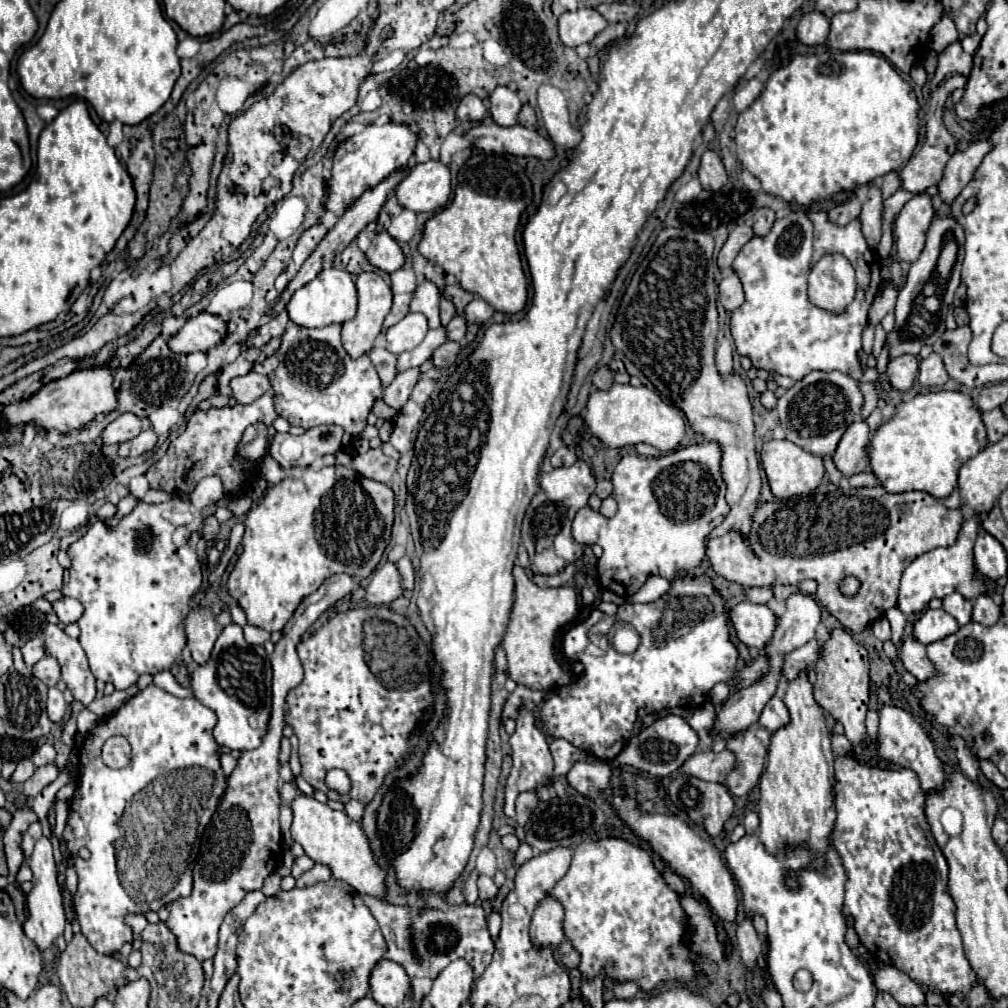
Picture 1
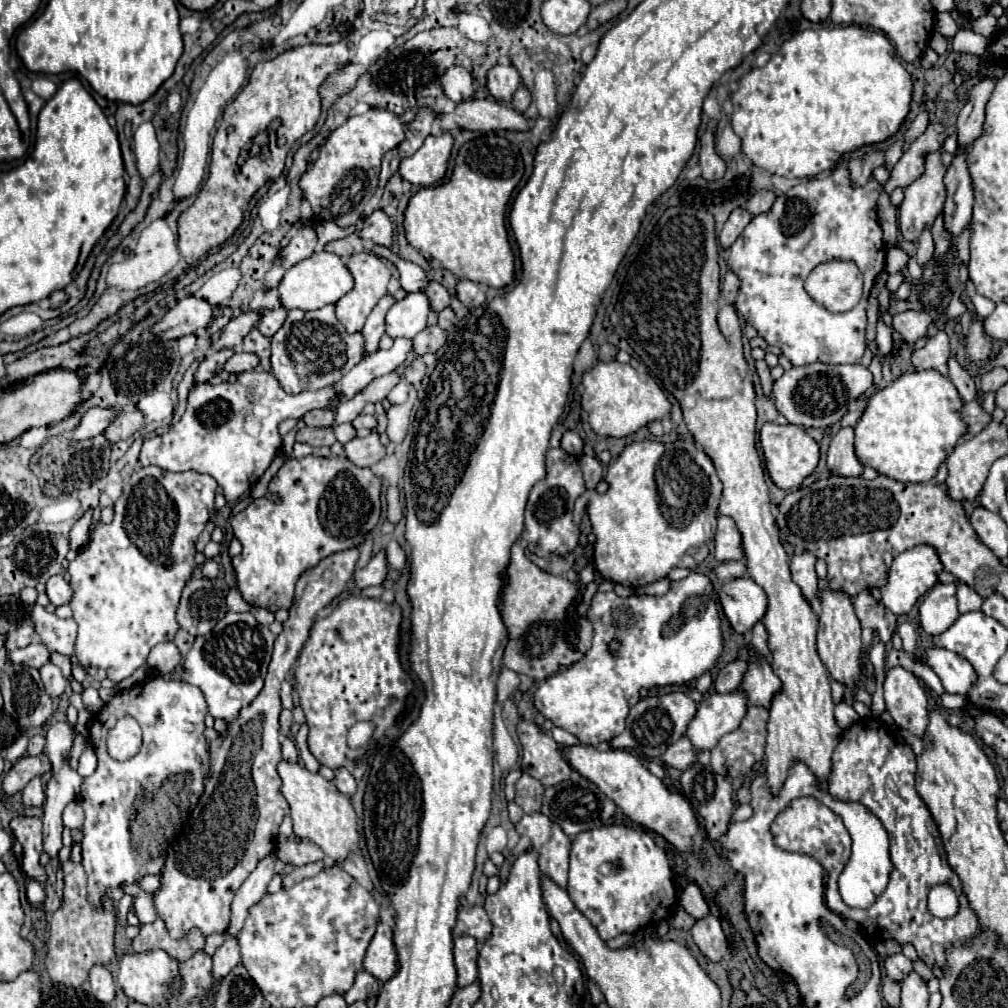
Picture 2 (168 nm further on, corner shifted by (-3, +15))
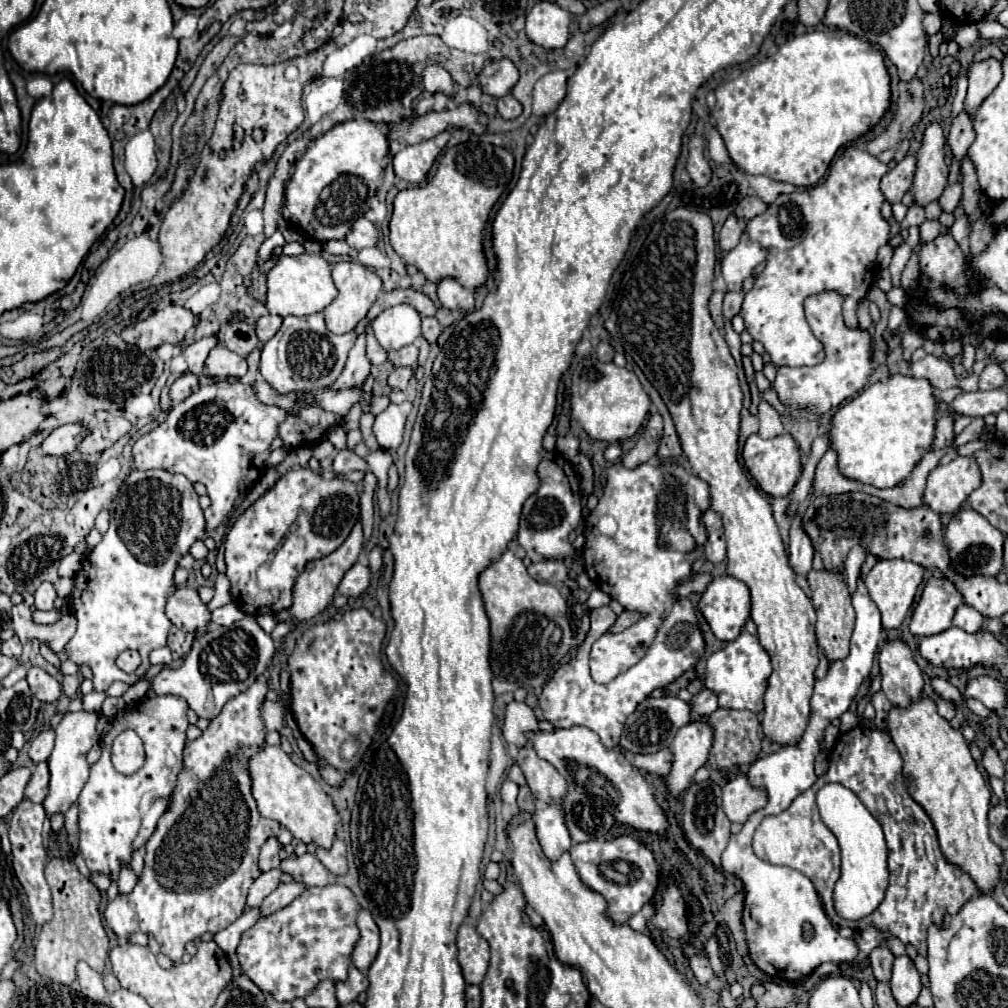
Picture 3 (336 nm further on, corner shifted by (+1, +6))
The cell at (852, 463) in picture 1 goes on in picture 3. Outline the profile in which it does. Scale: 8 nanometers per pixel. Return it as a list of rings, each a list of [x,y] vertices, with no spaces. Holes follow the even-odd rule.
[[[829,449],[823,459],[817,463],[815,479],[813,479],[813,495],[839,495],[857,491],[857,481],[843,477],[837,469],[837,453]]]

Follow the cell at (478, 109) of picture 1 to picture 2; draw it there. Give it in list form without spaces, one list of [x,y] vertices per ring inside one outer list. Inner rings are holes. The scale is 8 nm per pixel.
[[[455,66],[455,68],[449,68],[445,74],[443,74],[443,90],[445,90],[445,96],[451,98],[453,102],[461,102],[461,100],[471,100],[475,96],[475,80],[471,78],[471,74],[461,68],[461,66]]]

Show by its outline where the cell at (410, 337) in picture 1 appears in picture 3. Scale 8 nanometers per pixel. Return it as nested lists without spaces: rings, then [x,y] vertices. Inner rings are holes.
[[[395,305],[373,319],[373,333],[385,351],[411,345],[421,335],[421,315],[411,305]]]

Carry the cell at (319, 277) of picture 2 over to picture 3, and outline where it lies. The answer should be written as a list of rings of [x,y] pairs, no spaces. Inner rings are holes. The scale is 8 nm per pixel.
[[[303,253],[295,257],[279,255],[275,265],[267,271],[267,303],[273,315],[311,315],[323,311],[337,297],[337,287],[331,279],[331,265],[317,253]]]

